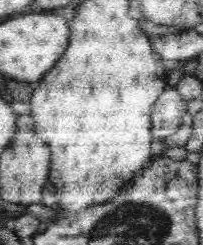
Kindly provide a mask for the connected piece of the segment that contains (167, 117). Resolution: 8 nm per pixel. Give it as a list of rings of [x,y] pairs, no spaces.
[[[167,85],[154,103],[153,109],[151,109],[151,135],[155,140],[173,137],[175,131],[181,124],[181,117],[185,113],[187,113],[186,101],[177,92],[175,86]]]

